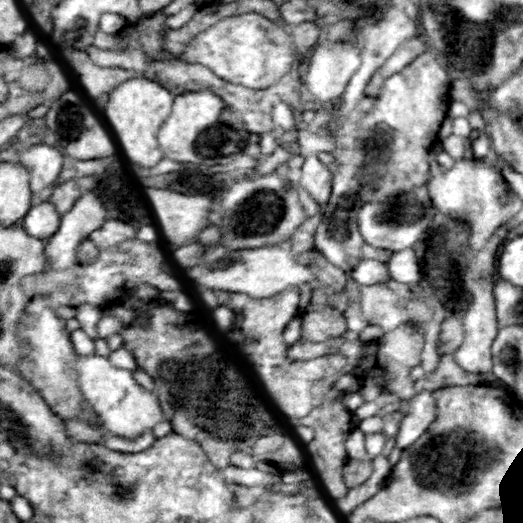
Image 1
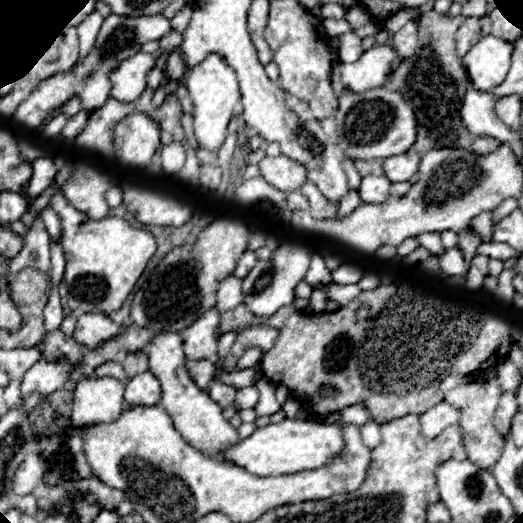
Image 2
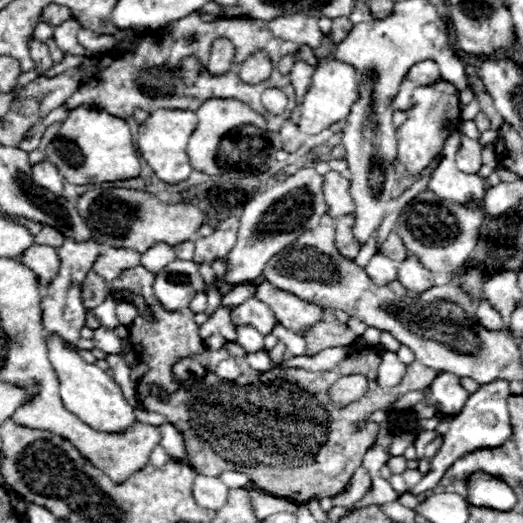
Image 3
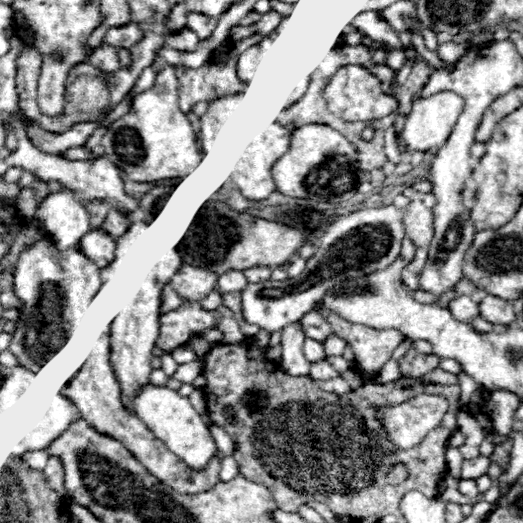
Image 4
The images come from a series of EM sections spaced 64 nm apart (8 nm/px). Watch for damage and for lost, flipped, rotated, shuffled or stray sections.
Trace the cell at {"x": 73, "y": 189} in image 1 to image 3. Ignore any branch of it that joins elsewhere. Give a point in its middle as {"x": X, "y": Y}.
{"x": 49, "y": 237}

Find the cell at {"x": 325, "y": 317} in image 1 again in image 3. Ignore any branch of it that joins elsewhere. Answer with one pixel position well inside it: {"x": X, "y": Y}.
{"x": 328, "y": 333}

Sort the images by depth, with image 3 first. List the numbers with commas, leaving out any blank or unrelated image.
3, 2, 4, 1

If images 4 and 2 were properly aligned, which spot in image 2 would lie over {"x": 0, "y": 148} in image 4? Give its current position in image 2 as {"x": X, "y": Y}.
{"x": 8, "y": 398}

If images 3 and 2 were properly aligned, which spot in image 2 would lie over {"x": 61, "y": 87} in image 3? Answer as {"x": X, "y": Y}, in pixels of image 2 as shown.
{"x": 39, "y": 246}

